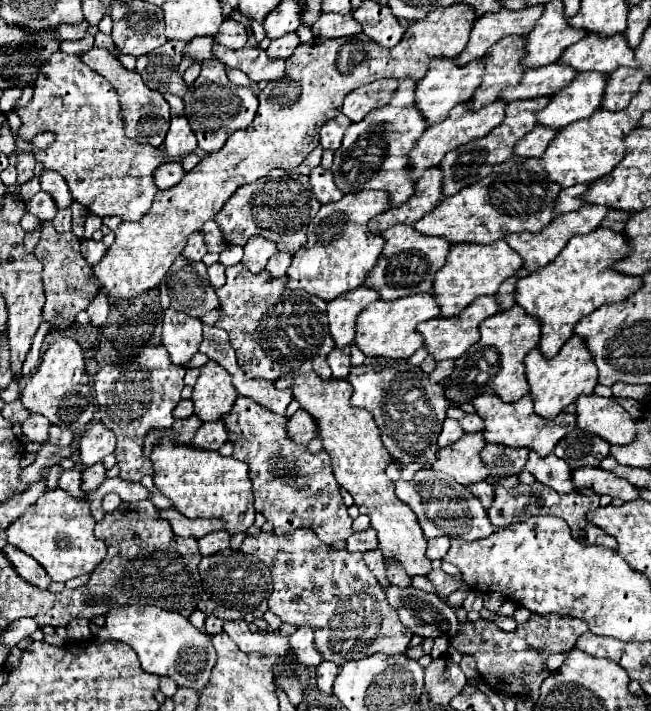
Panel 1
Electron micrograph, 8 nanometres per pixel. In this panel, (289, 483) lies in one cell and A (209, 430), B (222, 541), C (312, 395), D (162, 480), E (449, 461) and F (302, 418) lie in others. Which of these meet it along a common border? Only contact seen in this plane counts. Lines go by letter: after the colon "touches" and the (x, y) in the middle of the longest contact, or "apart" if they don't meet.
A: touches (226, 427)
B: apart
C: touches (331, 467)
D: touches (250, 479)
E: apart
F: touches (289, 437)

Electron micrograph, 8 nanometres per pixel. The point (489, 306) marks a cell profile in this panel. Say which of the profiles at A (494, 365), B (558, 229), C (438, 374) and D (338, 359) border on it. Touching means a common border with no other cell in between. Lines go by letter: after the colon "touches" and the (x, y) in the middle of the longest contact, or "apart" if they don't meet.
A: touches (479, 334)
B: apart
C: touches (446, 358)
D: apart

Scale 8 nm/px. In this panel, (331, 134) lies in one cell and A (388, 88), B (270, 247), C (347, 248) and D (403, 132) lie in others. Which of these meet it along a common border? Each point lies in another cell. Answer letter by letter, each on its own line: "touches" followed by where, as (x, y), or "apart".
A: touches (347, 117)
B: apart
C: apart
D: touches (342, 137)

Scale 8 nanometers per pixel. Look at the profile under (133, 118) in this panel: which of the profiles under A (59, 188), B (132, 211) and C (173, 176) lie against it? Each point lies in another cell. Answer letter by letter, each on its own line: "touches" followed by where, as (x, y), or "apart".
A: apart
B: touches (119, 104)
C: apart

